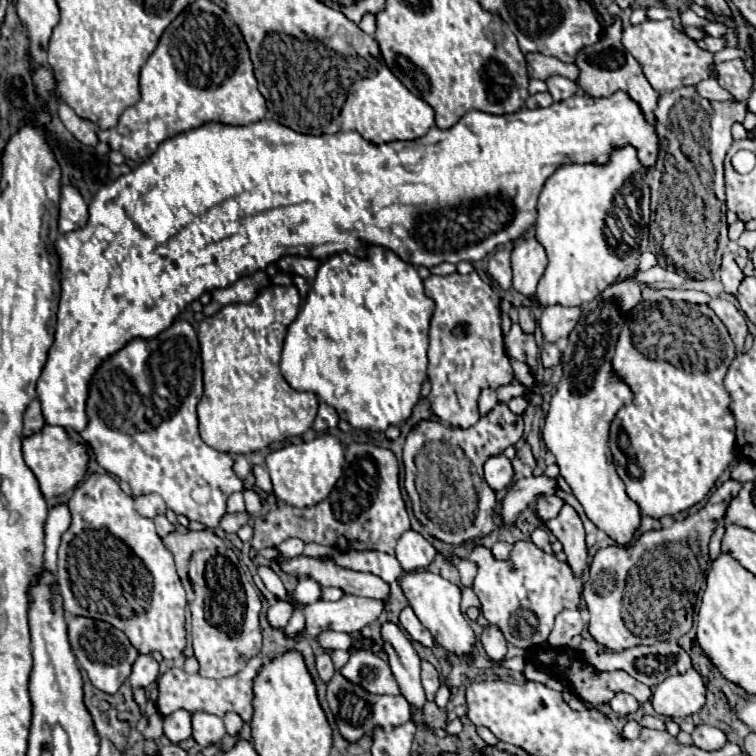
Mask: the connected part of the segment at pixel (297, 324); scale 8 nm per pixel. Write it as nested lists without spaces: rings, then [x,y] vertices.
[[[368,246],[364,258],[352,256],[352,254],[334,254],[334,256],[326,258],[320,264],[316,280],[312,282],[312,286],[308,290],[308,296],[302,302],[302,308],[300,308],[296,320],[288,326],[288,332],[286,332],[286,338],[284,338],[282,360],[280,360],[282,374],[294,390],[314,392],[328,406],[336,408],[340,418],[348,420],[354,428],[384,432],[390,424],[400,424],[404,420],[408,420],[410,414],[412,414],[412,408],[416,406],[416,402],[420,398],[420,388],[422,388],[422,382],[426,380],[426,366],[428,366],[428,358],[426,358],[426,352],[428,352],[428,324],[430,324],[432,312],[434,312],[434,300],[430,300],[424,294],[424,286],[422,286],[422,278],[418,276],[418,270],[412,264],[400,260],[392,250],[386,250],[386,248],[380,248],[380,246]]]

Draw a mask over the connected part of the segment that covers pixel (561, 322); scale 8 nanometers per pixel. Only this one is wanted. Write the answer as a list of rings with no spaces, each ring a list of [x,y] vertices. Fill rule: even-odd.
[[[562,304],[542,308],[540,328],[542,328],[544,340],[548,340],[548,342],[564,340],[576,326],[580,312],[582,312],[580,306],[562,306]]]

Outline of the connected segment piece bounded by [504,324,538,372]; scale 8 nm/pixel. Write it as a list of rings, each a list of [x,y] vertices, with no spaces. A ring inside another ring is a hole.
[[[512,324],[506,340],[506,348],[508,354],[530,364],[532,372],[536,372],[536,364],[538,364],[538,346],[534,340],[534,334],[528,334],[520,328],[520,324]]]

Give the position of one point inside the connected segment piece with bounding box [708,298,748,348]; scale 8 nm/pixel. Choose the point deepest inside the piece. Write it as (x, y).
(733, 319)

